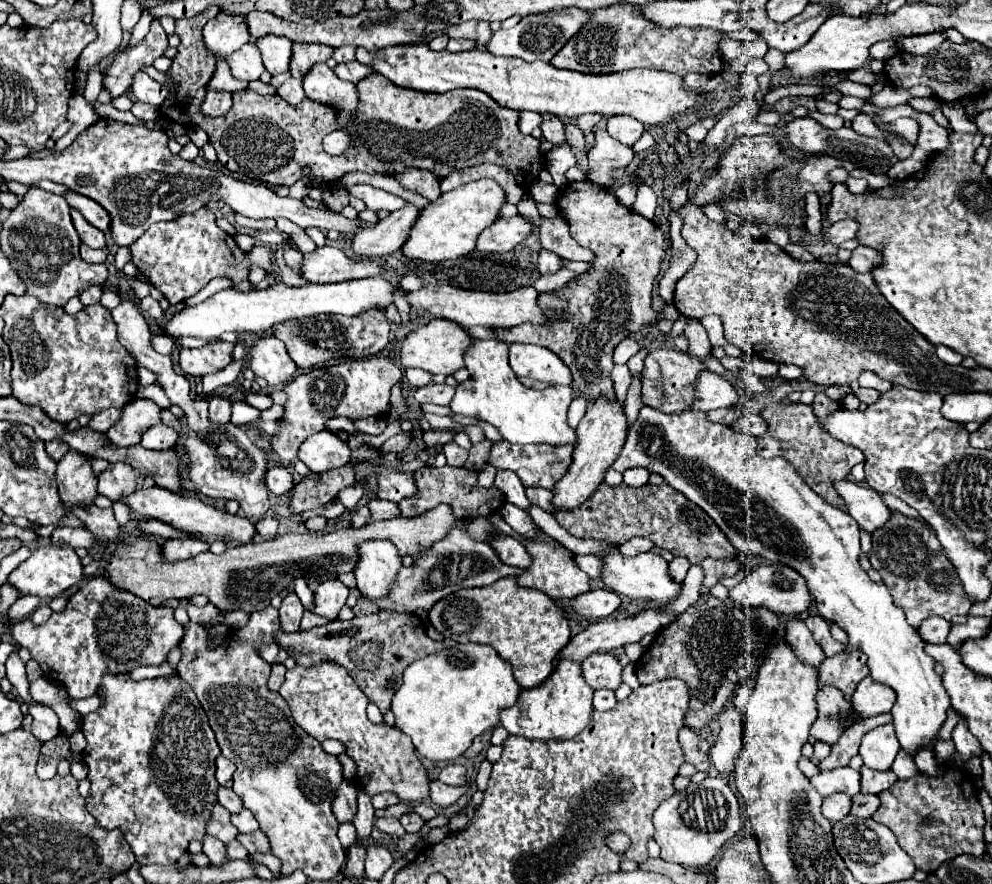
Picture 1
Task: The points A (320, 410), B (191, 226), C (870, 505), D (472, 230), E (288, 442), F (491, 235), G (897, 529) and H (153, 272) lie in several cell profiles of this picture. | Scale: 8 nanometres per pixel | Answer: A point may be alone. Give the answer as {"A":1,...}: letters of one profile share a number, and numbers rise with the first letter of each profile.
{"A":1,"B":2,"C":3,"D":4,"E":1,"F":5,"G":6,"H":2}

